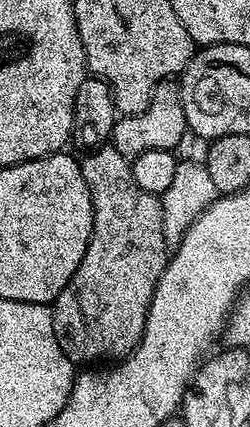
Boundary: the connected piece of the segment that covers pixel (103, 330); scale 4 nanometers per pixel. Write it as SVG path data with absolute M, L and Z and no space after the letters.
M113 145L95 147L85 158L81 160L82 172L84 173L84 181L88 185L88 193L92 197L92 205L94 206L92 237L88 241L88 249L84 253L84 261L80 261L80 269L76 269L76 273L72 273L72 281L68 281L68 285L64 285L60 297L54 299L52 310L54 313L56 341L60 341L60 349L64 349L66 356L76 365L102 365L107 361L121 361L125 359L141 341L142 334L146 328L146 318L148 317L148 309L154 296L154 290L168 262L168 248L164 241L162 200L159 196L152 193L144 193L144 189L140 189L140 185L136 185L136 177L132 177L132 169L130 168L131 160L121 155Z

